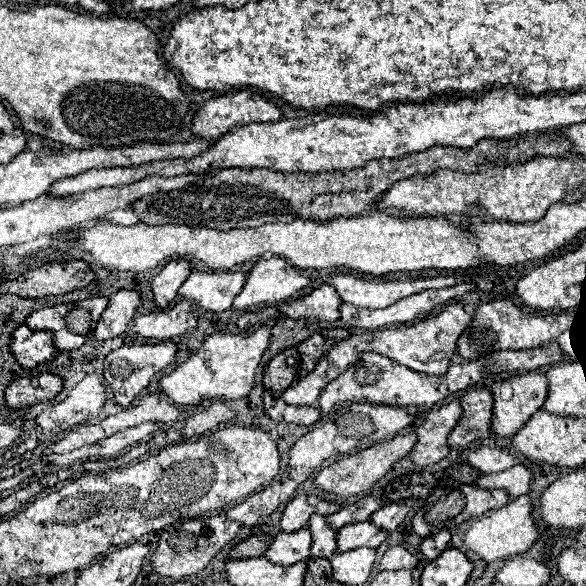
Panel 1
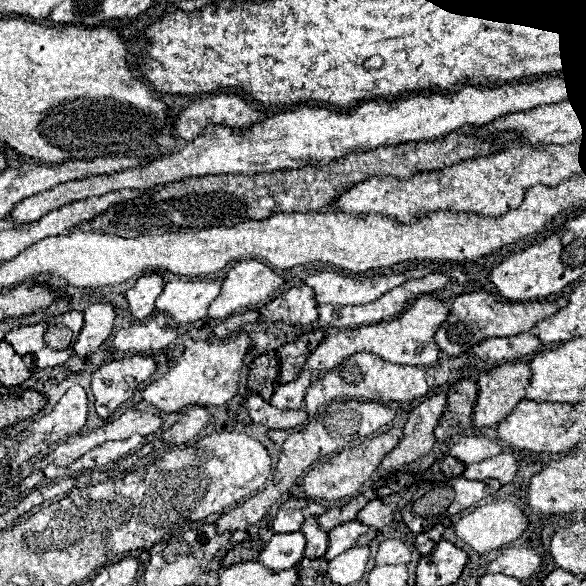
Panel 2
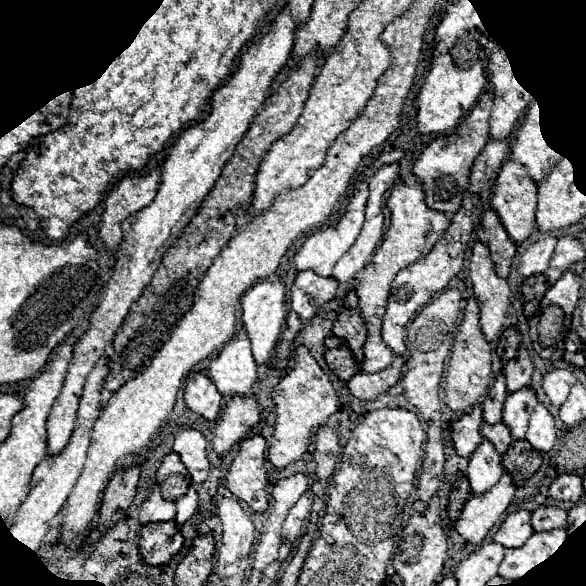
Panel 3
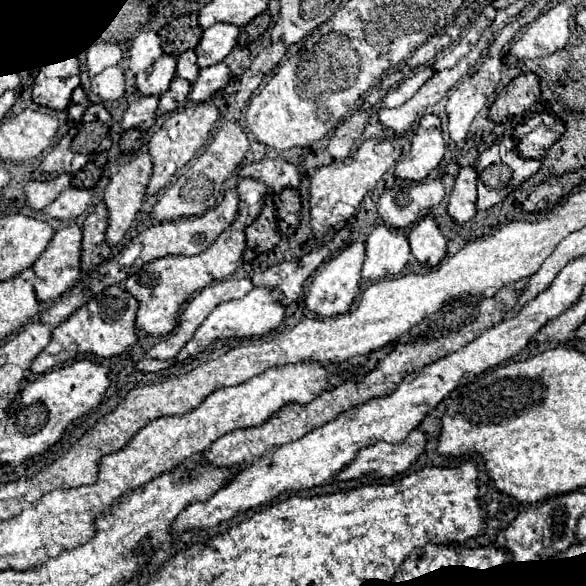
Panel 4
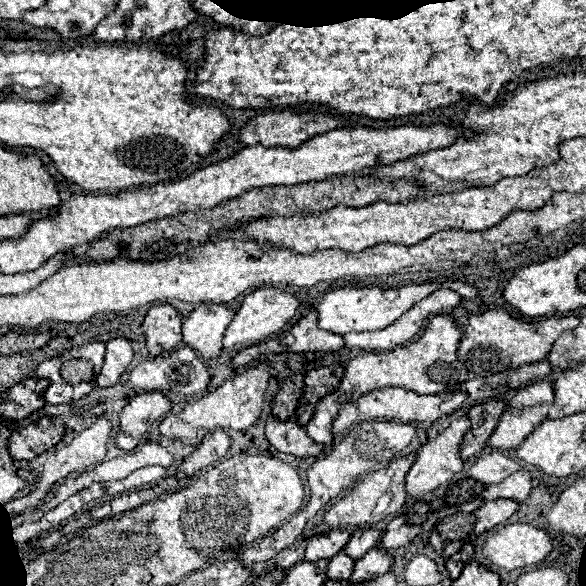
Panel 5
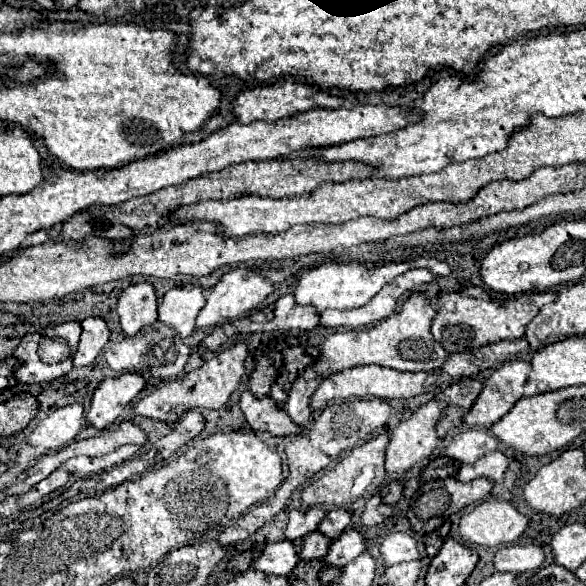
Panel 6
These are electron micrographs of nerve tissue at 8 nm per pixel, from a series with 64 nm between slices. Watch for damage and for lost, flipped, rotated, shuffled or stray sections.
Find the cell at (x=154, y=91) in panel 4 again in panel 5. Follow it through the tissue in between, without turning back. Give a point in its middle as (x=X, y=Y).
(x=375, y=563)

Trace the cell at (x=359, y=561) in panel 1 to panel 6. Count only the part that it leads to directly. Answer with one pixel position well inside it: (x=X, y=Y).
(x=357, y=577)

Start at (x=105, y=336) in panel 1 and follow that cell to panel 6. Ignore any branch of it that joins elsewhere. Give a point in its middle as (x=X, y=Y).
(x=96, y=333)

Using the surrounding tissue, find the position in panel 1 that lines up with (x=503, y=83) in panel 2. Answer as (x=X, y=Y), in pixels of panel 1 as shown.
(x=534, y=96)

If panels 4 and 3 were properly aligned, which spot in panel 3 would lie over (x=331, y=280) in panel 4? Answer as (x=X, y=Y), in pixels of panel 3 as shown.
(x=266, y=323)

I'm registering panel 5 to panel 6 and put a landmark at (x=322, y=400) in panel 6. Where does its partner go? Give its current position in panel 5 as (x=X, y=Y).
(x=340, y=423)

